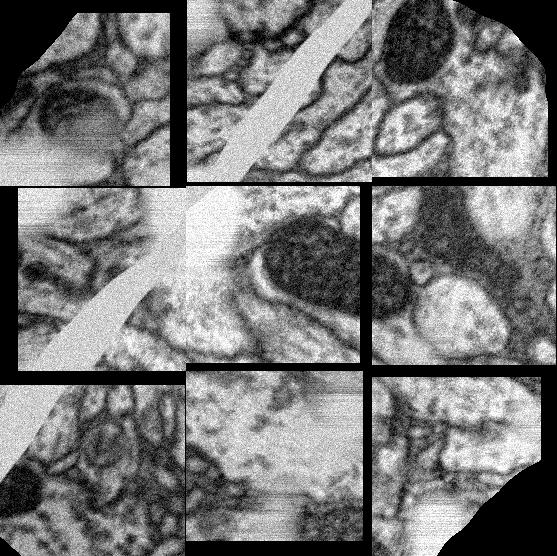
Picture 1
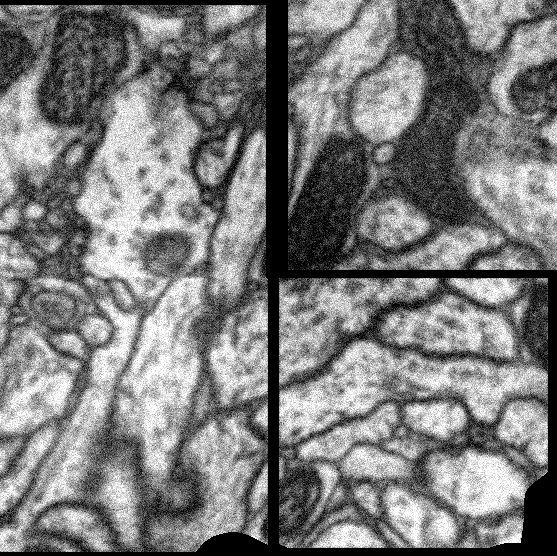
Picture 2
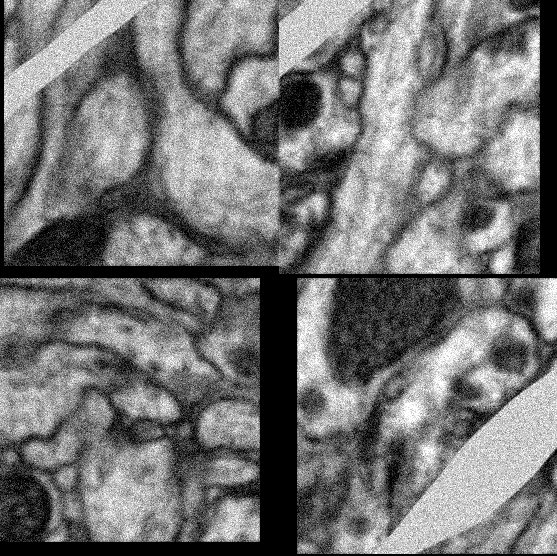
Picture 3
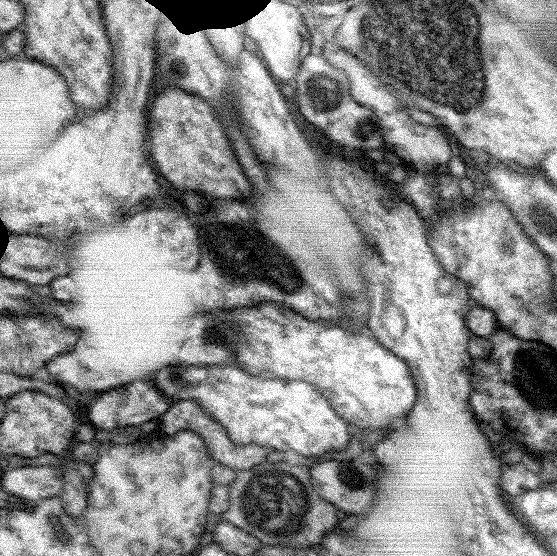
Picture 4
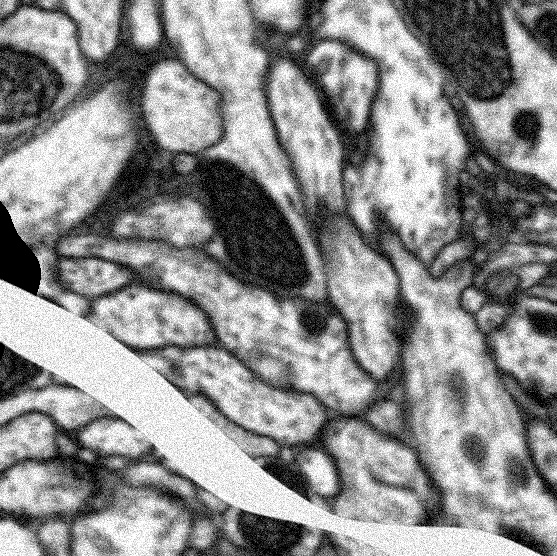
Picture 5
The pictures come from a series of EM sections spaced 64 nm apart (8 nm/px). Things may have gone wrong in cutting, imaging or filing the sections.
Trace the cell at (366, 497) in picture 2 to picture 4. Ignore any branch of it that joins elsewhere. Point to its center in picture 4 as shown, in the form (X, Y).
(220, 500)

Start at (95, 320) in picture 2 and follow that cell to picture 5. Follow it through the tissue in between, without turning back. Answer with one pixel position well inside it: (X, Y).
(473, 298)

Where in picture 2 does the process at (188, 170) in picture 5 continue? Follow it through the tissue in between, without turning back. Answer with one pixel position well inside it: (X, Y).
(383, 153)

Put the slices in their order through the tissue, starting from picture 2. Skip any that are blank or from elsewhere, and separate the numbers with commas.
2, 1, 5, 3, 4

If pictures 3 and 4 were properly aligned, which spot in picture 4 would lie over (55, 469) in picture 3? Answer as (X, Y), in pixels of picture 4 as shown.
(232, 468)

